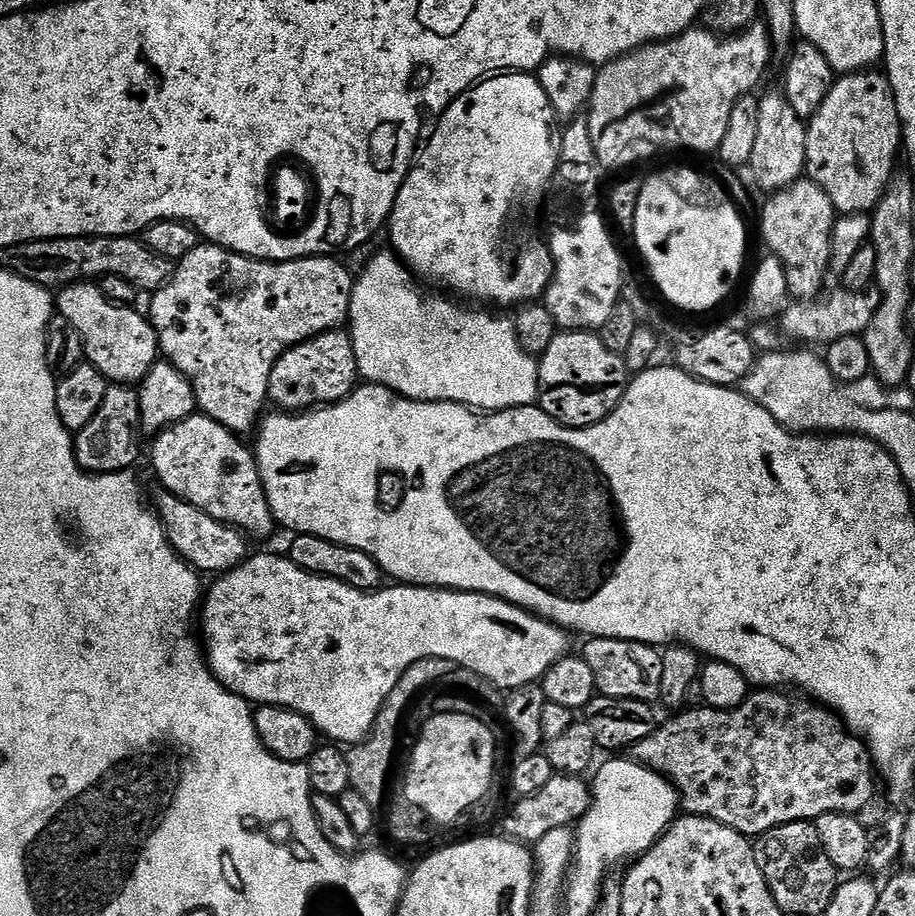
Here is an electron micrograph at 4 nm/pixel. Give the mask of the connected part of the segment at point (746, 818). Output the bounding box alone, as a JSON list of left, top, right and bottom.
[630,690,878,838]

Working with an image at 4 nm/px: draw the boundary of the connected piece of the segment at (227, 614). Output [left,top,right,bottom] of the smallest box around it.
[198,555,569,746]

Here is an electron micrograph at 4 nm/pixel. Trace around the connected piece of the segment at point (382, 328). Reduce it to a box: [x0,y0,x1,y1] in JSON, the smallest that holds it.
[348,250,540,413]

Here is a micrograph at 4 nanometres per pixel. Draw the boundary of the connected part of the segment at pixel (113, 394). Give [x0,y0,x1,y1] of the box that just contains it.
[75,383,140,476]

